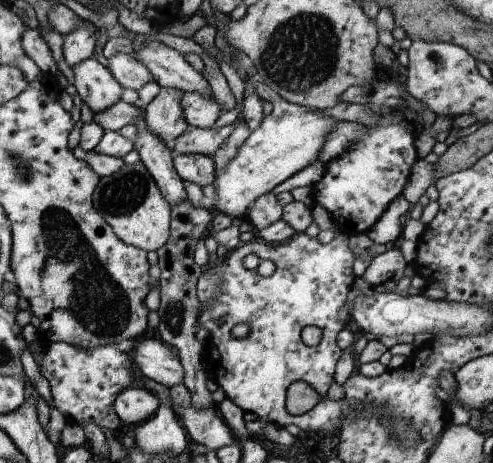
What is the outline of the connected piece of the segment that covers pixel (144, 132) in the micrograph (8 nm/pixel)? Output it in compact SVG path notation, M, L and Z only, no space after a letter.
M144 110L138 128L138 141L135 148L140 154L142 162L154 177L162 196L170 206L188 200L185 181L180 178L173 165L173 152L165 142L158 138L145 126Z

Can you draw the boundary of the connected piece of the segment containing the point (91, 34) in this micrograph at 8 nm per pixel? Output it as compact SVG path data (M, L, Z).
M85 22L82 27L63 37L63 56L71 68L94 56L97 36L93 28L92 24Z

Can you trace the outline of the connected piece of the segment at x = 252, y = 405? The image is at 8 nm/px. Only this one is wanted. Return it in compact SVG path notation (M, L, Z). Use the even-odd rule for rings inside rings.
M304 232L296 234L290 240L284 241L283 243L275 244L264 242L264 240L255 237L250 242L241 244L236 249L229 252L226 257L220 258L215 268L211 269L208 266L204 268L204 272L200 275L200 278L197 282L198 286L200 287L200 295L198 296L201 296L200 300L202 300L202 311L201 315L199 316L199 327L204 327L206 330L208 330L211 339L210 345L212 347L220 348L220 366L222 366L222 368L218 368L217 372L214 374L215 382L219 386L222 386L225 396L232 400L234 404L237 404L245 413L253 412L260 420L265 421L266 423L273 423L279 427L285 427L288 426L288 424L296 424L296 426L299 426L301 430L324 430L325 433L326 431L334 430L335 425L339 423L340 420L344 422L349 410L351 409L351 405L348 405L344 399L340 401L329 400L325 398L325 395L326 392L328 392L328 388L332 386L332 382L335 381L335 368L342 353L342 349L337 343L337 336L343 328L344 322L341 323L341 321L338 320L338 311L340 308L342 308L342 306L344 306L344 304L346 304L346 301L349 300L350 290L353 288L354 281L357 277L353 269L354 259L354 253L349 247L348 237L336 236L336 238L332 240L330 244L324 245L320 244L317 238L310 238ZM250 253L256 254L260 260L272 260L272 262L275 264L275 270L273 274L268 277L264 277L258 273L257 269L246 269L242 265L242 260L244 260L244 257L248 256ZM216 290L218 290L218 292L216 300L214 300L214 305L212 308L210 308L210 310L205 310L204 306L206 302L208 302L210 298L214 296L214 292L216 292ZM238 323L248 323L250 325L250 332L248 333L248 336L245 336L244 338L234 338L231 335L232 327ZM308 325L318 326L318 328L322 330L320 343L315 347L307 346L300 337L301 330ZM298 380L304 380L304 382L307 382L312 388L314 388L314 390L316 390L316 392L319 393L321 399L318 404L316 404L306 413L302 415L292 415L291 413L288 413L288 410L286 409L286 390L288 390L288 386L290 386L292 382L298 382Z

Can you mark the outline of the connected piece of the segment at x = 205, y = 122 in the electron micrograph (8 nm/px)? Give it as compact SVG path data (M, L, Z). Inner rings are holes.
M212 90L208 95L196 91L183 91L181 105L183 117L192 127L210 129L222 114L220 105L213 97Z

